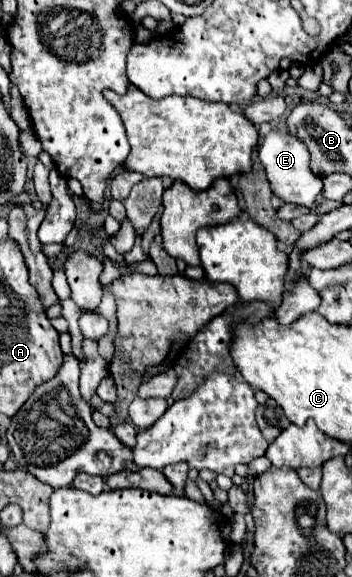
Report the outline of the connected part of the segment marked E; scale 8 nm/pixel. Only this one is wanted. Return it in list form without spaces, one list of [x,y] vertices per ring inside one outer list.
[[[273,129],[263,139],[263,145],[259,149],[259,161],[265,167],[267,181],[275,197],[279,197],[283,203],[303,205],[309,209],[315,207],[315,197],[321,195],[321,177],[311,173],[309,151],[303,143],[299,143],[299,139],[293,139],[293,135],[289,135],[287,131]]]

